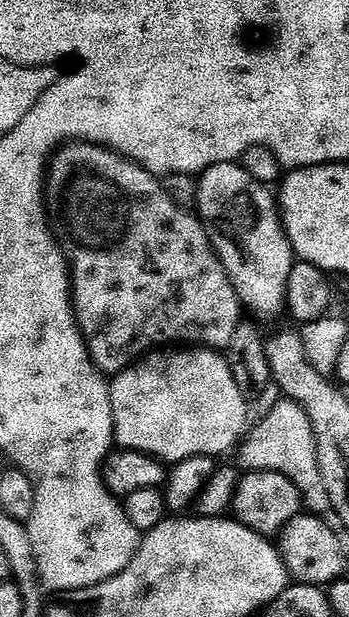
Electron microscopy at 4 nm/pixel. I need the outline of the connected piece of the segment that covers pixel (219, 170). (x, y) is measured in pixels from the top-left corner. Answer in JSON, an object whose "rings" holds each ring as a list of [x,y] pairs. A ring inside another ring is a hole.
{"rings":[[[241,163],[213,164],[201,173],[198,180],[196,212],[206,227],[208,238],[243,305],[249,311],[251,308],[262,316],[272,316],[280,310],[283,311],[286,308],[288,274],[292,274],[296,257],[290,239],[286,237],[286,231],[282,228],[275,193],[267,185],[261,184],[246,173]]]}

